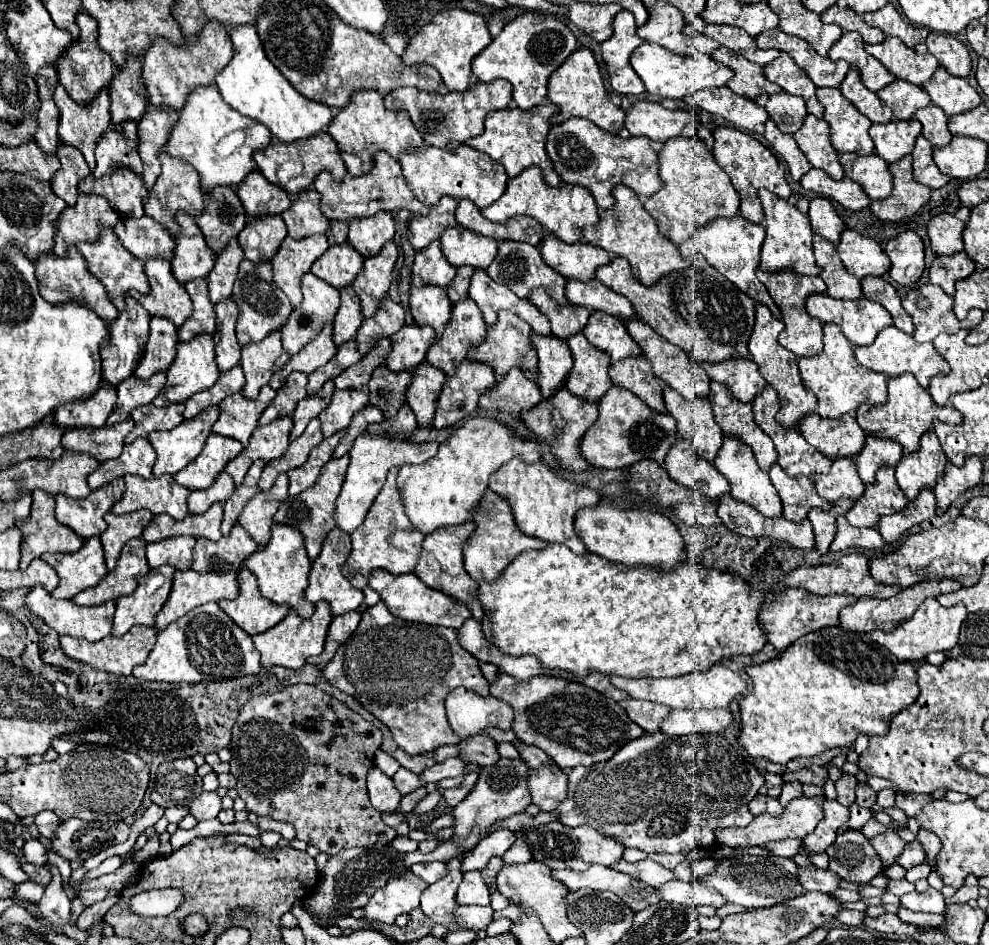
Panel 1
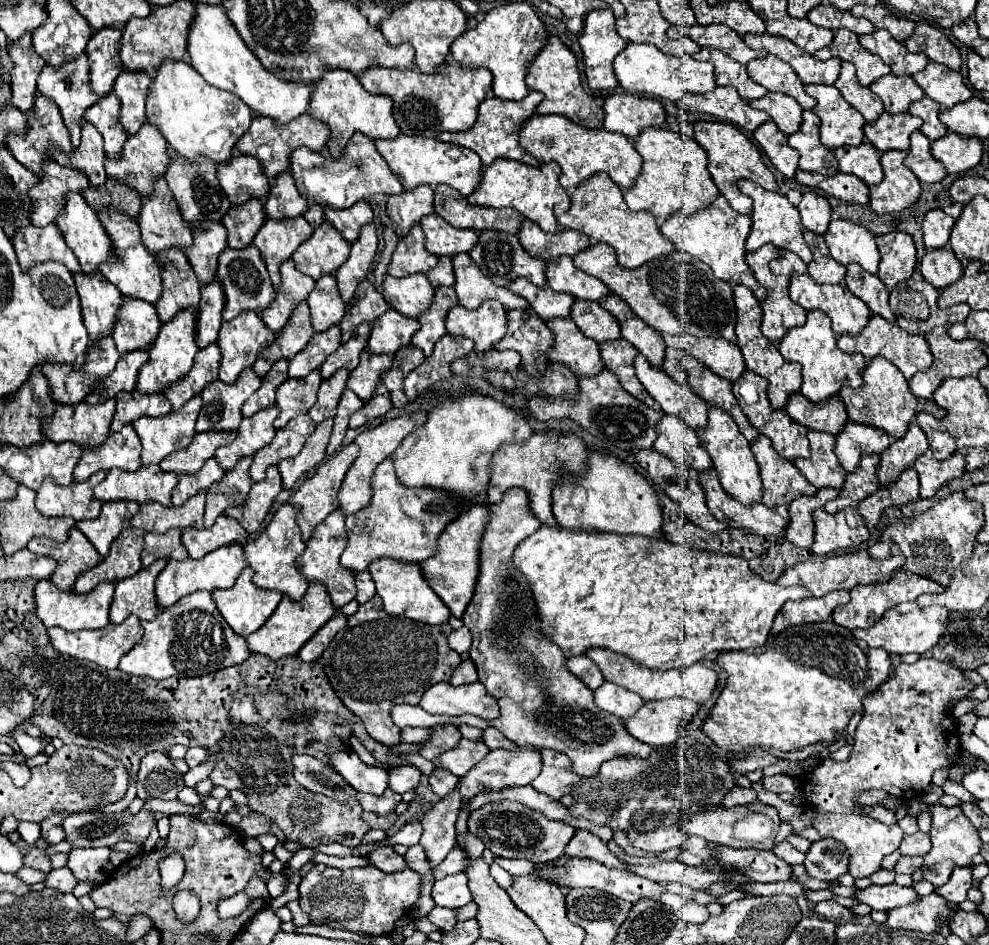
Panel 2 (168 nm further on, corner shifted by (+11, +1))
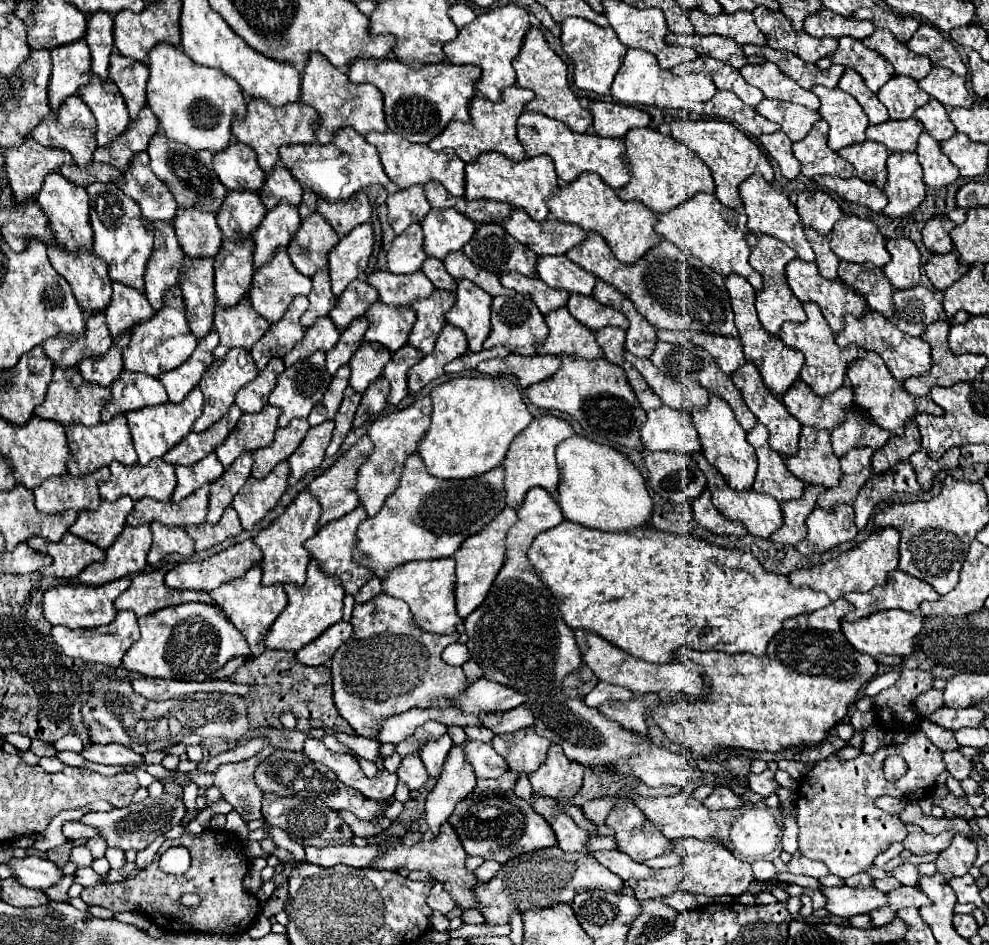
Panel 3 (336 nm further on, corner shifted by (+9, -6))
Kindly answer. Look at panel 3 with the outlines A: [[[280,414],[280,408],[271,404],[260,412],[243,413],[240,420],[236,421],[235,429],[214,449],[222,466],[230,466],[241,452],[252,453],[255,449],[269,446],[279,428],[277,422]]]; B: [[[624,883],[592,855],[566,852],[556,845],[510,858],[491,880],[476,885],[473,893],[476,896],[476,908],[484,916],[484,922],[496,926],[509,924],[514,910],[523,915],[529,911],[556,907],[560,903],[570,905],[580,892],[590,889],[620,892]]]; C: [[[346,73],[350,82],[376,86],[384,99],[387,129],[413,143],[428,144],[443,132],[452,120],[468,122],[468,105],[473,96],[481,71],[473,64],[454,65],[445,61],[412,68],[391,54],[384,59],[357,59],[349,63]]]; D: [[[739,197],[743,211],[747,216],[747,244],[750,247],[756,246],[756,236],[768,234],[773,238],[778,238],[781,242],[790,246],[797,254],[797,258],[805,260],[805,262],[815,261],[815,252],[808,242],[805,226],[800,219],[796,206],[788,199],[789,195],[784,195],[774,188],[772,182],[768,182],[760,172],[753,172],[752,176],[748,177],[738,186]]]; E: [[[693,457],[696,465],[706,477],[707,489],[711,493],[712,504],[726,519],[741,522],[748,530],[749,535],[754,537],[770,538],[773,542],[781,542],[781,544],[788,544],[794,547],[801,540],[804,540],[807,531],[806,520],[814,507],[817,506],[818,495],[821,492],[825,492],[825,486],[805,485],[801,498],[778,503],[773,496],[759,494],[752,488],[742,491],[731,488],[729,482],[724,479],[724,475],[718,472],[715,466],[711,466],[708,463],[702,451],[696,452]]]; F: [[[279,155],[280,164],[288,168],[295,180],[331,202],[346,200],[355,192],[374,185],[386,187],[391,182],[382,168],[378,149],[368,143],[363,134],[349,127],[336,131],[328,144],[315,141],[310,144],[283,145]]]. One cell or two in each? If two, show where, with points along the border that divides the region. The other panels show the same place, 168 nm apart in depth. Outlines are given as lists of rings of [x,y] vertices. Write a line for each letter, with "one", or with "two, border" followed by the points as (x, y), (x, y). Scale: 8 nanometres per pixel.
A: one
B: one
C: one
D: one
E: two, border (780, 503), (779, 508), (782, 520), (769, 537)
F: one

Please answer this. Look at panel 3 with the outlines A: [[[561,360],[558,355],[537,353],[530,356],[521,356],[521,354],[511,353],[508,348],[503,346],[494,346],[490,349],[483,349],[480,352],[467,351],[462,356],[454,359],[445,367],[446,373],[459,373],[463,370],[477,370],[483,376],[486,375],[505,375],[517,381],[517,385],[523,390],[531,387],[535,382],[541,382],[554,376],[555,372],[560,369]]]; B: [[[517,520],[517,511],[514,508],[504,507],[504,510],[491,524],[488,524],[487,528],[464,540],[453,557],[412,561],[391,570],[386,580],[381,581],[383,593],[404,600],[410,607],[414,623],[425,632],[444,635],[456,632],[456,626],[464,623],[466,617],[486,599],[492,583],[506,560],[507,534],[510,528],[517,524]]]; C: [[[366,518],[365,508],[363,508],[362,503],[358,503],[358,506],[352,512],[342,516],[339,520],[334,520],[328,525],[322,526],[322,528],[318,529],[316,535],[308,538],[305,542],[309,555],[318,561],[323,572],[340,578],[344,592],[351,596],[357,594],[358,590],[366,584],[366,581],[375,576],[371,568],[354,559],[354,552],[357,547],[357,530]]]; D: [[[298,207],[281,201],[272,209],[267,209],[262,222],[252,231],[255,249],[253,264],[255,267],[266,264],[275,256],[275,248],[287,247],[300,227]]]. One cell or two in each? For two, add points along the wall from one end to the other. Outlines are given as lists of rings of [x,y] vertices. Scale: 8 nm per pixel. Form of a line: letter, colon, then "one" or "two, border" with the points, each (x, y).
A: two, border (510, 353), (505, 356), (485, 359), (475, 369)
B: two, border (453, 557), (456, 576), (454, 587), (455, 607), (457, 614), (463, 620)
C: one
D: one

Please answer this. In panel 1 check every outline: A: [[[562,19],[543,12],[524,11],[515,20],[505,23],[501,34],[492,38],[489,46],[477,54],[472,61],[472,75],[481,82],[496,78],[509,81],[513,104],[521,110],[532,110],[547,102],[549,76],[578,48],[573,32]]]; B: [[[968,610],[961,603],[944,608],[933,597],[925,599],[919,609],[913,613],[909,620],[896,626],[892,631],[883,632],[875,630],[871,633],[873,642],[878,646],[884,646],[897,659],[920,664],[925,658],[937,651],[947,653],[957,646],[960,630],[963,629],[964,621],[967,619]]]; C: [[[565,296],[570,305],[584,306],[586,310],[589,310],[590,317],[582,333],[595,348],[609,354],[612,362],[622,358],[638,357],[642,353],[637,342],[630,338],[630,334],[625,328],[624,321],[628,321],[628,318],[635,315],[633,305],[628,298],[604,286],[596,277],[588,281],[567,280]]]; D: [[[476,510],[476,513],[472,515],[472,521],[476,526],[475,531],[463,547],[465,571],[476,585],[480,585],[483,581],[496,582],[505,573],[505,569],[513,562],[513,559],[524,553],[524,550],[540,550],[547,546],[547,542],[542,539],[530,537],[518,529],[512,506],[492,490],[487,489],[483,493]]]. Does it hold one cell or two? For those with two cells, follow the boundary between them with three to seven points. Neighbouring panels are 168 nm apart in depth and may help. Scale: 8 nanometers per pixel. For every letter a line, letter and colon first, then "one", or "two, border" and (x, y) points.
A: one
B: one
C: two, border (590, 313), (593, 310), (601, 310), (610, 313), (614, 317), (619, 317), (623, 321)
D: one

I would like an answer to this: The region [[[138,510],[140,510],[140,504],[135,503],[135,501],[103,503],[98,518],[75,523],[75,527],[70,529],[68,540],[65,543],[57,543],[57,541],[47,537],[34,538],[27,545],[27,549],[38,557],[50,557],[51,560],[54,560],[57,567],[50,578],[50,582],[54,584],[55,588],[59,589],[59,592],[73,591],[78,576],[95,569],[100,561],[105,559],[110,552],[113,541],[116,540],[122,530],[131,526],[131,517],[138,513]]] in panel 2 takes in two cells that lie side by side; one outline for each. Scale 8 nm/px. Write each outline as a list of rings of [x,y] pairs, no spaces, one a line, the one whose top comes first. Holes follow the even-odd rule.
[[[113,501],[103,503],[98,518],[78,521],[75,526],[86,535],[90,544],[94,545],[101,559],[110,552],[110,546],[122,530],[131,526],[130,520],[140,510],[135,501]]]
[[[76,526],[70,529],[65,543],[57,543],[47,537],[34,538],[27,549],[38,557],[50,557],[54,560],[57,567],[50,582],[59,592],[73,591],[78,576],[95,569],[102,561],[94,545],[90,544],[90,540]]]

